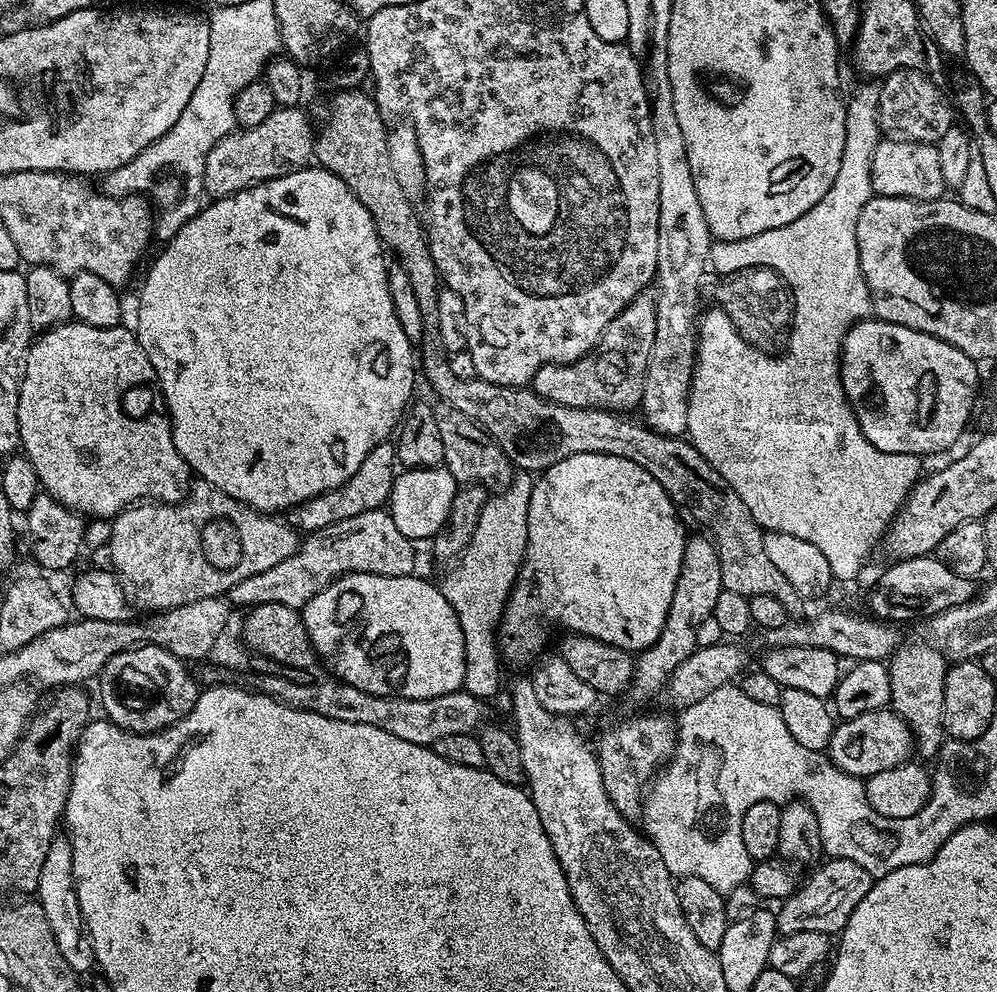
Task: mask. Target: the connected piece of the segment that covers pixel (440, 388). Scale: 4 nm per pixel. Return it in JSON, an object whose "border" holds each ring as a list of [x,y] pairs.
{"border":[[[428,332],[428,352],[420,348],[418,356],[424,363],[424,368],[422,364],[423,379],[425,376],[429,386],[438,395],[448,399],[447,407],[468,416],[475,424],[480,425],[491,436],[493,442],[508,455],[509,460],[517,469],[529,474],[539,474],[544,469],[554,466],[554,462],[562,462],[562,458],[570,458],[574,454],[614,454],[618,458],[626,458],[642,466],[642,470],[646,470],[646,474],[650,474],[650,478],[654,478],[662,486],[662,490],[666,490],[673,504],[681,509],[689,508],[693,518],[705,528],[701,529],[707,533],[718,550],[724,591],[742,594],[749,598],[754,596],[778,598],[778,602],[782,602],[782,606],[788,611],[789,617],[800,618],[805,615],[805,597],[800,596],[798,590],[794,590],[794,586],[790,586],[789,580],[774,567],[774,561],[766,555],[765,529],[761,528],[754,514],[746,510],[746,502],[738,498],[730,482],[726,482],[726,478],[722,478],[722,474],[718,474],[718,470],[714,470],[710,462],[706,462],[706,458],[702,458],[702,454],[698,454],[698,450],[693,444],[689,444],[687,439],[664,436],[660,432],[653,432],[643,423],[634,424],[630,420],[624,420],[628,418],[623,415],[613,414],[607,410],[570,408],[554,404],[541,398],[528,386],[511,388],[498,386],[494,382],[486,382],[479,378],[462,380],[454,374],[454,370],[450,370],[450,366],[446,363],[444,343],[442,338],[436,340],[436,332]]]}

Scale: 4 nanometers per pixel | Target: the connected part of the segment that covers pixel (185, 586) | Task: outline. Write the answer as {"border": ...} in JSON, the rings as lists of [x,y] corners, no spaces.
{"border":[[[193,483],[188,495],[179,504],[137,502],[124,509],[111,521],[112,537],[108,540],[108,552],[112,555],[111,567],[129,589],[134,590],[137,605],[152,608],[153,613],[165,608],[186,606],[186,602],[198,602],[198,598],[214,598],[227,594],[242,578],[251,578],[278,566],[282,558],[290,558],[300,547],[301,537],[291,523],[272,514],[256,512],[250,506],[230,498],[213,484]]]}

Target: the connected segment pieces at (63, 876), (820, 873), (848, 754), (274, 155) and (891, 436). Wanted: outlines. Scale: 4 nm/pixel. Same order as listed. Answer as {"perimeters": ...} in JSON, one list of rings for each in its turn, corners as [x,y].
{"perimeters":[[[[67,838],[52,841],[46,862],[42,862],[42,878],[38,878],[36,892],[42,910],[46,910],[46,922],[50,922],[50,930],[54,930],[54,942],[58,942],[58,950],[62,950],[62,958],[70,962],[75,972],[88,974],[88,971],[93,971],[96,968],[96,956],[92,952],[92,941],[84,927],[78,906],[74,886],[74,858]]],[[[828,858],[820,866],[805,884],[803,881],[796,891],[779,905],[776,912],[776,930],[779,935],[789,936],[802,930],[829,934],[843,932],[850,914],[854,914],[854,906],[858,906],[858,902],[866,898],[874,883],[874,877],[862,870],[862,866],[858,866],[858,862],[853,860]]],[[[891,707],[870,710],[849,720],[840,720],[835,725],[826,754],[843,772],[851,776],[867,778],[882,774],[882,770],[890,770],[913,759],[912,727]]],[[[277,106],[258,126],[237,127],[206,154],[204,196],[221,200],[243,188],[305,167],[314,156],[314,124],[300,106]]],[[[879,318],[861,320],[844,335],[840,381],[862,434],[878,450],[927,458],[960,440],[980,384],[977,361],[925,332]]]]}

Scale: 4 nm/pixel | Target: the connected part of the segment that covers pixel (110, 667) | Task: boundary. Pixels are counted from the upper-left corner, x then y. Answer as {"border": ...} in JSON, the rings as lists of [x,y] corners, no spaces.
{"border":[[[139,644],[136,648],[119,652],[114,658],[110,658],[110,662],[106,662],[98,677],[103,715],[128,732],[161,732],[163,728],[173,727],[179,720],[184,720],[190,710],[194,710],[194,702],[202,691],[201,685],[196,685],[188,673],[188,668],[189,665],[185,661],[170,654],[170,650],[162,646]]]}

